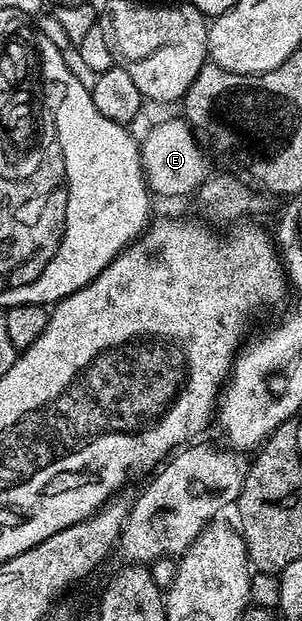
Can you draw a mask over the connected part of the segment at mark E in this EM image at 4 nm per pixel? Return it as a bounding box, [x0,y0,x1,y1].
[139,117,210,198]

